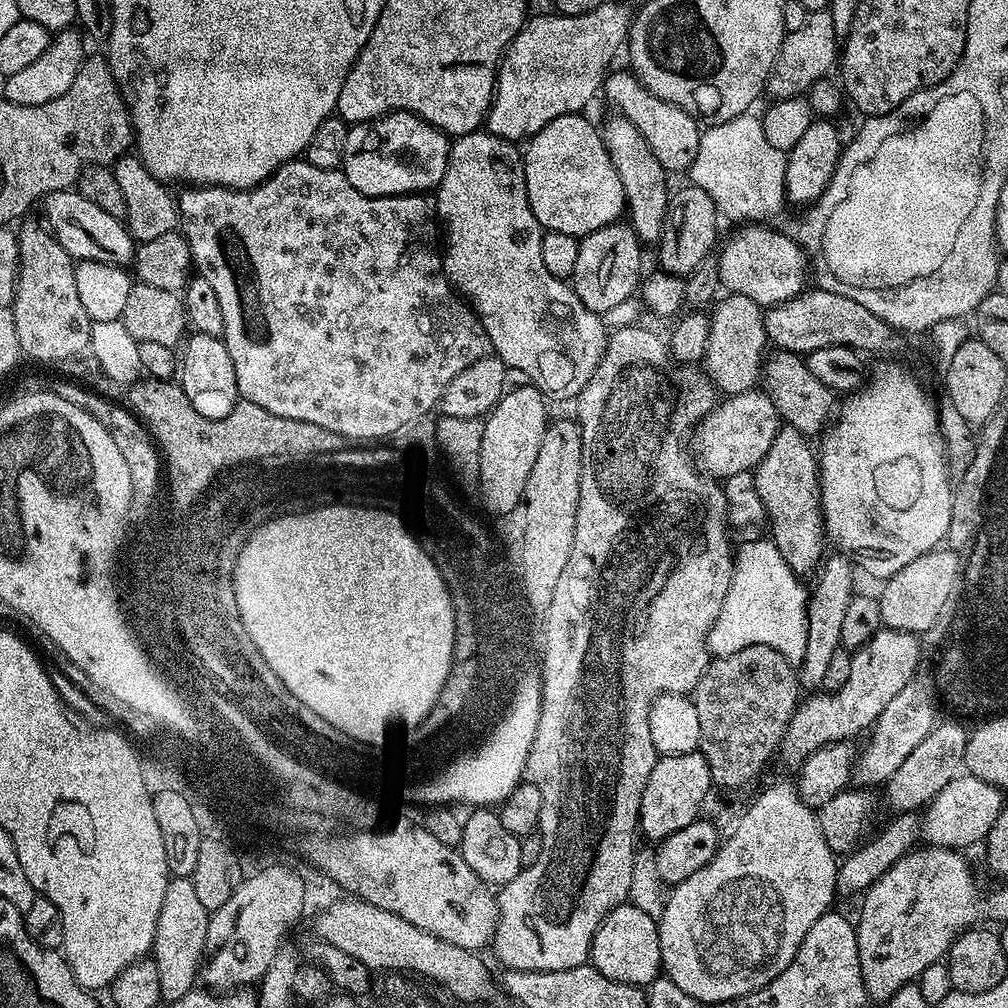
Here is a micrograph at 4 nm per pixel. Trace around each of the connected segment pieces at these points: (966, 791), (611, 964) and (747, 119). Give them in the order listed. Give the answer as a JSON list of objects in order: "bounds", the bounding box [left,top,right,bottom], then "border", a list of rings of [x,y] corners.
[{"bounds":[922,774,1006,850],"border":[[[957,774],[941,792],[933,797],[922,812],[922,840],[933,848],[965,850],[971,844],[979,845],[987,836],[990,826],[1006,806],[1005,793],[982,778]]]},{"bounds":[590,902,662,986],"border":[[[629,902],[612,908],[610,914],[606,914],[606,918],[598,926],[598,930],[592,939],[590,964],[608,979],[639,986],[651,985],[652,981],[657,979],[662,972],[660,962],[660,926],[657,917],[644,913]]]},{"bounds":[686,114,786,222],"border":[[[745,114],[735,116],[732,120],[721,120],[713,123],[712,128],[705,127],[700,134],[698,154],[694,154],[694,162],[688,167],[686,176],[697,188],[706,190],[714,202],[717,213],[721,217],[729,216],[732,220],[744,222],[764,222],[767,216],[776,216],[780,207],[786,204],[784,179],[786,178],[785,153],[774,150],[764,133],[764,121],[759,115]]]}]

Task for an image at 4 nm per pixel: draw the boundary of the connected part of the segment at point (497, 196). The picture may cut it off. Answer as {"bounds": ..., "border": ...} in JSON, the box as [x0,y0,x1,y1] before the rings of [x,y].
{"bounds":[434,130,609,400],"border":[[[477,130],[457,136],[451,141],[448,150],[448,165],[446,174],[442,174],[442,182],[434,190],[434,203],[436,205],[436,215],[442,225],[442,236],[448,239],[448,245],[443,245],[442,259],[444,270],[448,277],[449,284],[461,297],[466,298],[477,316],[479,316],[482,326],[492,343],[491,351],[499,356],[503,364],[507,364],[513,373],[521,372],[524,376],[529,376],[531,383],[544,393],[545,397],[556,400],[568,400],[579,396],[581,390],[590,382],[590,378],[598,370],[600,359],[604,356],[604,351],[608,345],[609,333],[604,332],[604,324],[597,313],[591,312],[586,305],[576,296],[571,283],[554,278],[550,270],[546,270],[546,262],[542,262],[542,238],[545,229],[540,227],[538,218],[534,218],[534,210],[530,210],[530,198],[526,194],[526,174],[524,173],[524,158],[521,149],[511,140],[504,140],[501,136],[495,136],[487,130]]]}

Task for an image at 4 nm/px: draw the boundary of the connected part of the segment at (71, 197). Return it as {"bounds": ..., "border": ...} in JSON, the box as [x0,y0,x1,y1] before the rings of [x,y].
{"bounds":[43,191,138,266],"border":[[[80,191],[49,192],[43,197],[43,204],[43,223],[62,246],[62,250],[72,255],[73,261],[93,260],[121,266],[133,263],[138,244],[132,239],[127,223],[114,218],[112,214],[106,214],[102,206],[94,206],[94,202],[90,202],[90,198],[83,196]]]}

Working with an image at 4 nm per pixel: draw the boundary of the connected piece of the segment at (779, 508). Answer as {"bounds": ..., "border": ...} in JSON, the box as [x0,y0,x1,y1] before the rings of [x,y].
{"bounds":[754,426,825,574],"border":[[[787,426],[781,427],[766,458],[754,469],[754,487],[770,525],[770,539],[778,546],[782,558],[797,574],[817,567],[825,555],[824,513],[820,511],[820,475],[818,456],[809,437]]]}

